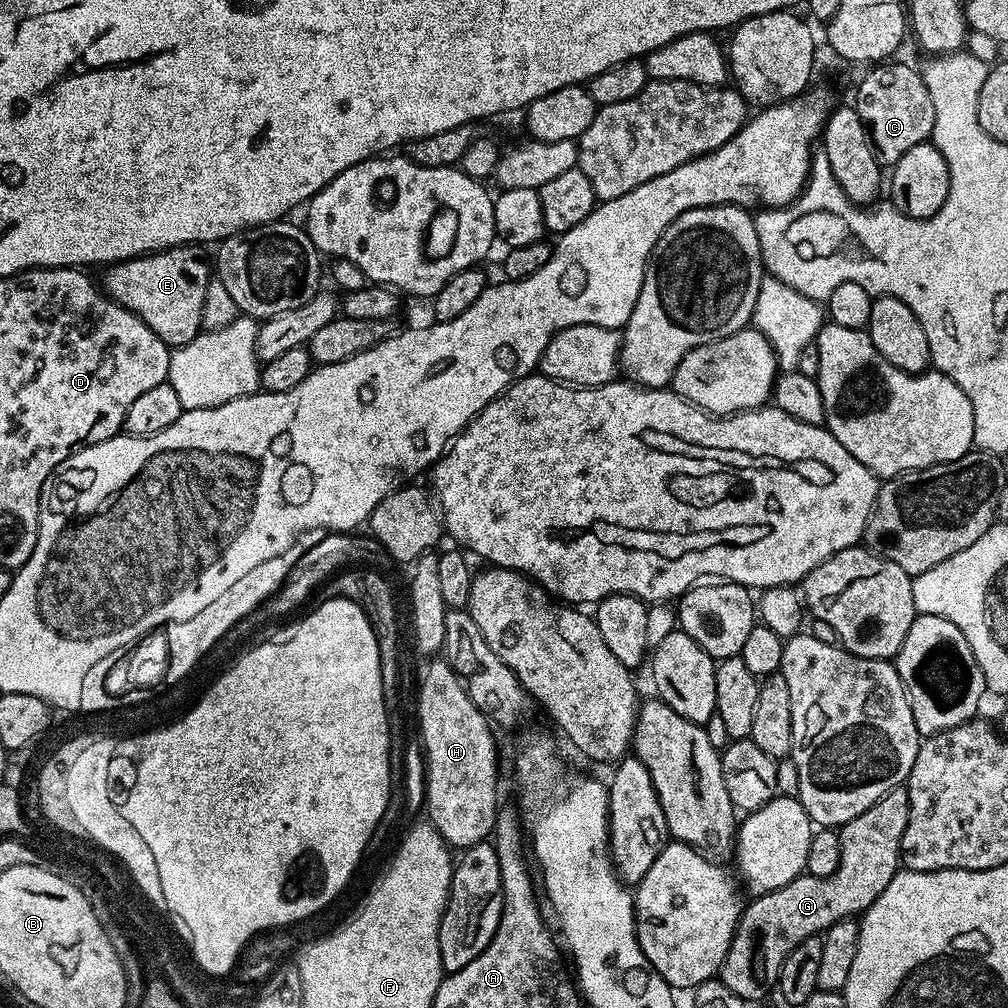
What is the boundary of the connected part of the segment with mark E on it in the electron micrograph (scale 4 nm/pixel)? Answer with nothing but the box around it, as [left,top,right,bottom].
[103,246,214,344]

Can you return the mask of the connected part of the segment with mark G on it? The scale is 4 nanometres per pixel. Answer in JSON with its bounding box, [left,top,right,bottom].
[718,787,910,1002]

